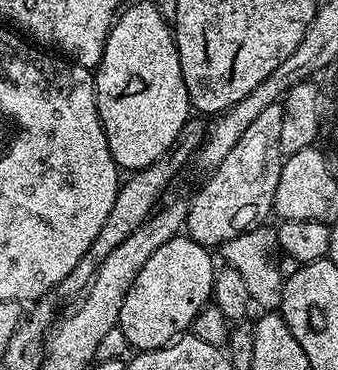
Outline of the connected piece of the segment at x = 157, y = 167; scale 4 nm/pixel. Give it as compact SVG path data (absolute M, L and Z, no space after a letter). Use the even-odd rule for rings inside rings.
M197 119L187 120L186 125L180 130L178 140L166 155L160 157L156 162L152 162L152 166L142 168L138 172L129 173L121 181L116 194L116 202L112 202L112 210L108 213L104 226L100 226L100 234L96 234L96 242L92 242L92 246L86 251L84 258L80 258L80 262L72 270L72 274L68 274L68 278L62 280L61 291L79 291L78 293L81 293L94 279L94 275L104 262L104 258L108 258L108 254L112 254L112 250L116 250L116 246L120 246L120 242L127 240L138 227L150 219L152 213L159 207L160 202L158 202L158 199L161 198L162 191L173 182L174 175L185 164L189 165L191 163L194 153L198 151L203 138L206 137L207 125L205 123L201 124Z

